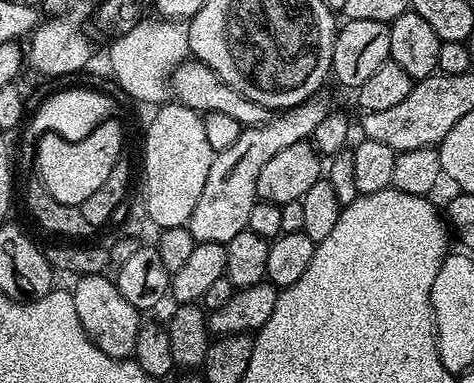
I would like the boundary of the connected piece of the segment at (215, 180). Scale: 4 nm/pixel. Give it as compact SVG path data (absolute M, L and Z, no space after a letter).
M321 96L311 97L297 107L278 113L264 124L244 129L228 150L216 153L212 157L209 177L205 180L201 197L187 223L196 243L226 244L234 235L243 232L248 224L249 211L257 199L257 177L261 174L262 167L278 151L293 146L294 142L310 139L328 111L329 105Z

